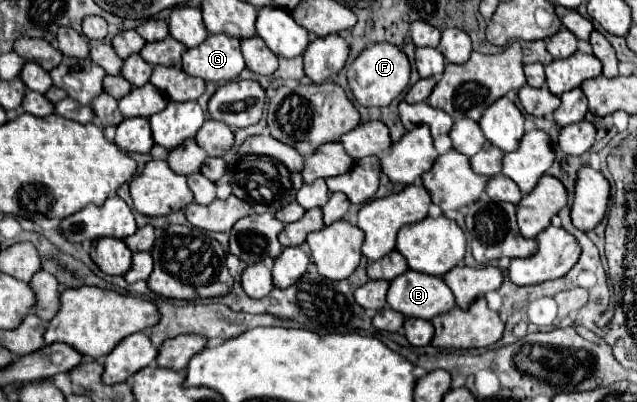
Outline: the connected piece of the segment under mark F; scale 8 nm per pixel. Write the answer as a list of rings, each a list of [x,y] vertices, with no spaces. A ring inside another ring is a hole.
[[[373,43],[373,45],[365,47],[359,53],[359,57],[349,65],[347,81],[349,81],[349,89],[355,97],[355,101],[359,105],[385,107],[407,87],[409,73],[411,73],[409,59],[399,47],[395,47],[391,43]]]

